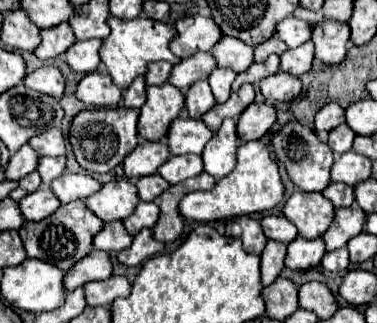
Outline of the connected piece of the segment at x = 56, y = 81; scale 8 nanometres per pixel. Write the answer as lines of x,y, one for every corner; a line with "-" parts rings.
43,66
43,68
27,74
25,86
29,86
31,90
37,90
41,94
55,96
55,98
61,98
65,92
65,80
55,66

